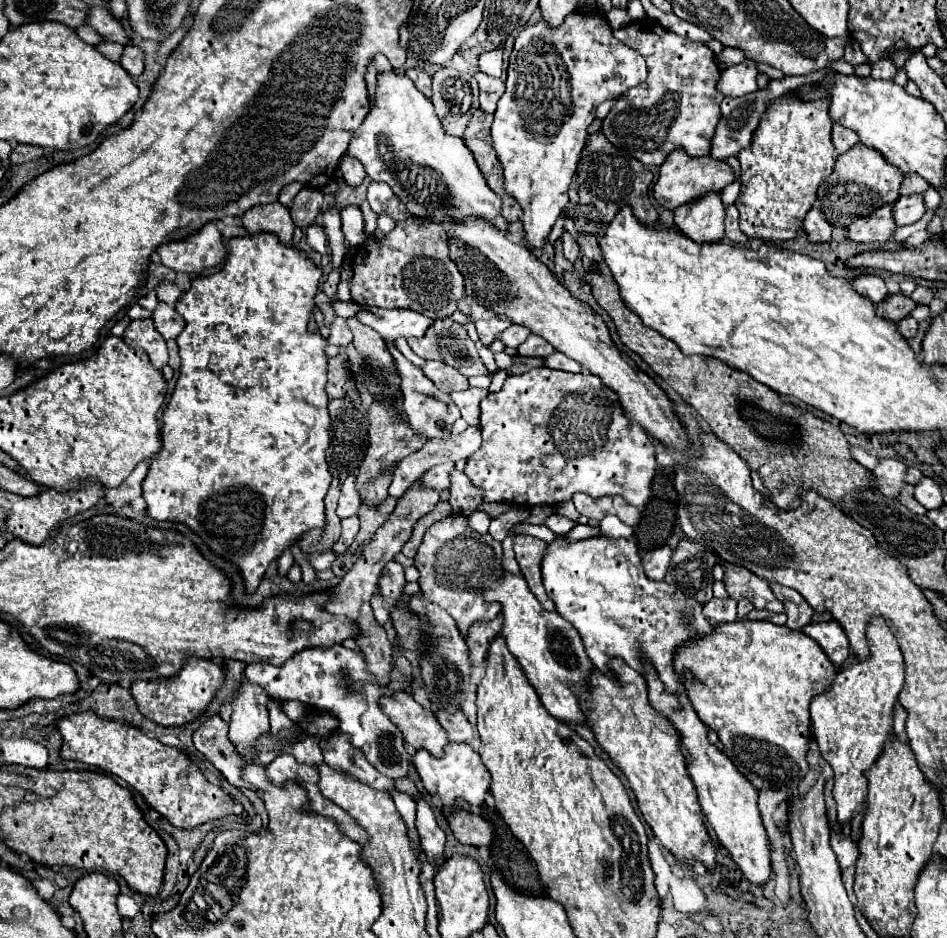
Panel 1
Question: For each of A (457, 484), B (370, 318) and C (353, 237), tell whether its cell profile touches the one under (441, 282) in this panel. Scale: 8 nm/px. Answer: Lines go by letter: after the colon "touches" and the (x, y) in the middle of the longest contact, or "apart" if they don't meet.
A: apart
B: touches (398, 308)
C: touches (362, 242)

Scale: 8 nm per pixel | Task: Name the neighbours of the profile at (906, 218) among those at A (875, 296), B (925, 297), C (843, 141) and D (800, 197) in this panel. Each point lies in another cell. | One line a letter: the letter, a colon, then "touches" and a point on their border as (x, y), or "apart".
A: apart
B: apart
C: apart
D: apart

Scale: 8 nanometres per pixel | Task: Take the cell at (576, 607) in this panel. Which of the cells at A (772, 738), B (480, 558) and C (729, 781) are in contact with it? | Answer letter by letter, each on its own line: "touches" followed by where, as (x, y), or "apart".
A: touches (687, 671)
B: apart
C: touches (659, 677)

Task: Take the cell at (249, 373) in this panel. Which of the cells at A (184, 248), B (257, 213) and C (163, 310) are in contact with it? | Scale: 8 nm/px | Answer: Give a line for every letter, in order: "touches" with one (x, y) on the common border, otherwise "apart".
A: touches (226, 251)
B: touches (271, 233)
C: touches (183, 320)

